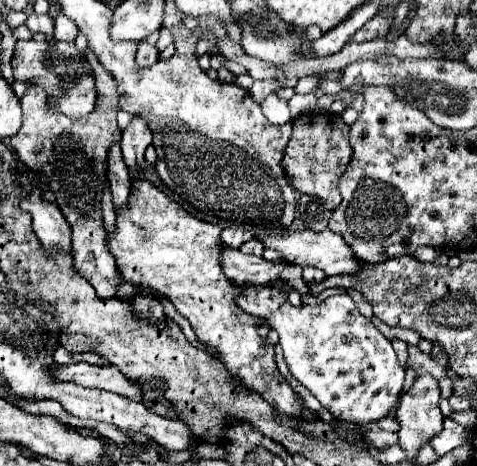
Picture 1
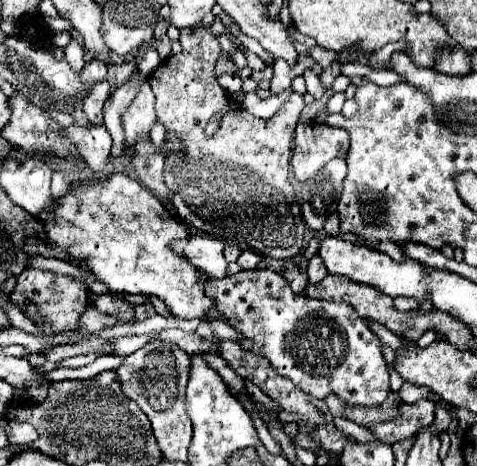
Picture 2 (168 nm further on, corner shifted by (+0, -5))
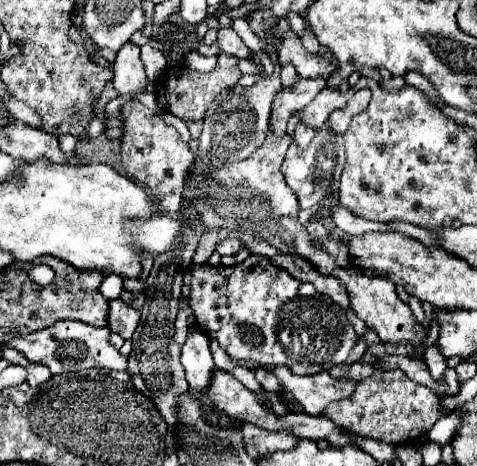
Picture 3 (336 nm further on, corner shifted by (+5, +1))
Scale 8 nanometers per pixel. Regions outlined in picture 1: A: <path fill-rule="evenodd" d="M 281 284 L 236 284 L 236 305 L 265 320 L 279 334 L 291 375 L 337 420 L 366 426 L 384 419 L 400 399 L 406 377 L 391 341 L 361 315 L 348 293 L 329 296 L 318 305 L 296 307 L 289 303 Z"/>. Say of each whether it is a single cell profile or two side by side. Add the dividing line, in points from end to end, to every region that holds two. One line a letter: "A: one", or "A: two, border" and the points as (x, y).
A: one

